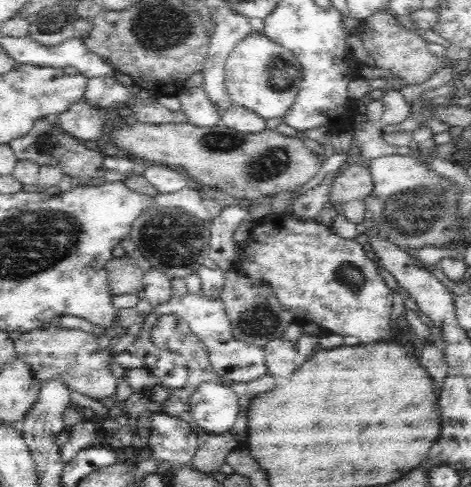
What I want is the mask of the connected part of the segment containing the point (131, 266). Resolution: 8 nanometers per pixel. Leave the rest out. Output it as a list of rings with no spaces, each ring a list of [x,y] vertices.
[[[113,258],[106,265],[109,289],[112,296],[133,295],[144,290],[145,272],[134,259]]]

